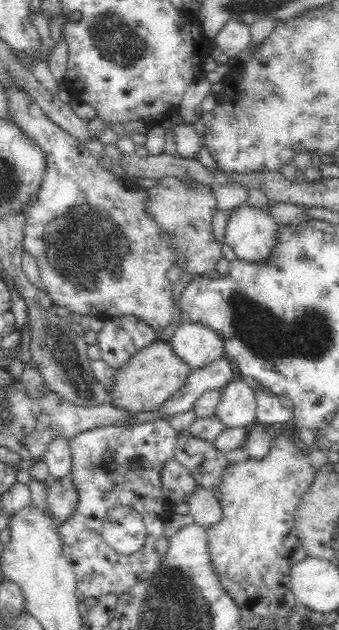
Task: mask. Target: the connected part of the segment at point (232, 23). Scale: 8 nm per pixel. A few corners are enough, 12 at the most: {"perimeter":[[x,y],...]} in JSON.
{"perimeter":[[226,18],[214,43],[234,59],[249,44],[249,26]]}

